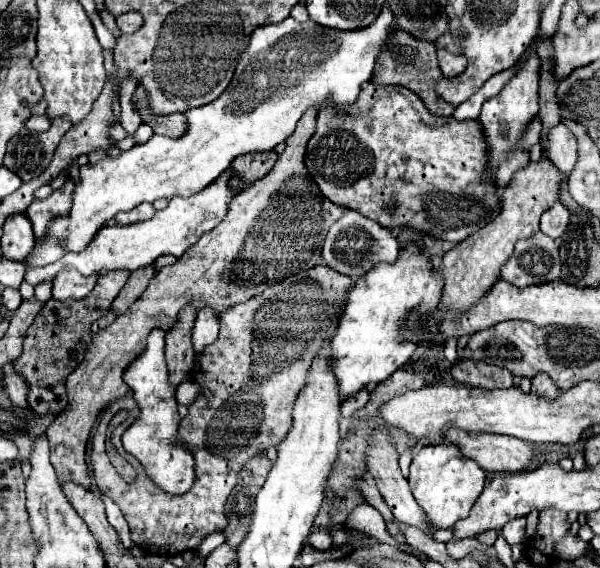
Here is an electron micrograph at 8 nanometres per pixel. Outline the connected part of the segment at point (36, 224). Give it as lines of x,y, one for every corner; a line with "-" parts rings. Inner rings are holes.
68,181
62,189
54,191
50,197
32,201
32,205
26,211
26,217
30,219
30,223
34,227
34,237
38,241
46,237
50,221
54,221
56,217
66,217
70,213
72,191
74,191
74,183

